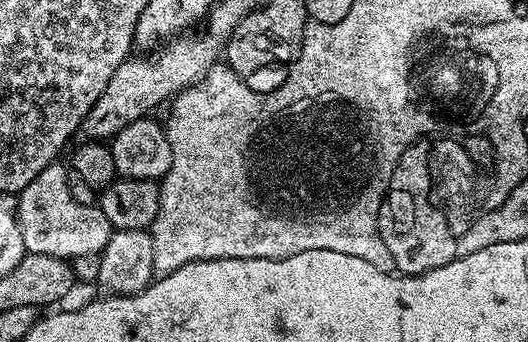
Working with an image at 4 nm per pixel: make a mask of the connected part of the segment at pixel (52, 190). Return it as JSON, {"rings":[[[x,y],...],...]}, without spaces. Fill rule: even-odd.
{"rings":[[[65,163],[49,164],[28,182],[28,186],[24,186],[22,192],[17,193],[18,225],[27,253],[48,254],[73,261],[75,256],[84,254],[97,256],[106,248],[112,231],[108,218],[104,218],[102,209],[94,204],[76,202],[76,198],[72,198],[66,181],[67,171]]]}

